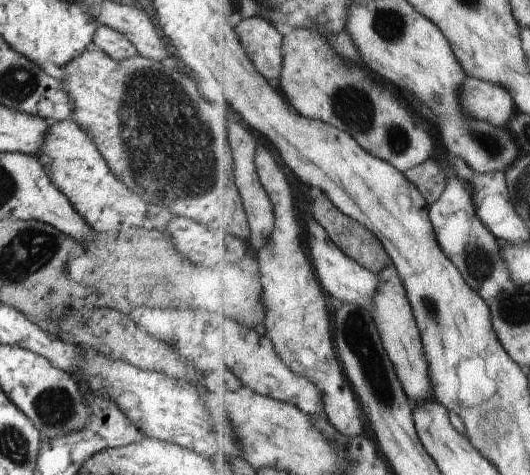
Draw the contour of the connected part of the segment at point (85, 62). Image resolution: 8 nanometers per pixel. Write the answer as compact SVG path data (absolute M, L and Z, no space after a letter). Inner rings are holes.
M85 49L80 55L74 57L73 60L66 62L64 66L60 67L64 72L64 79L60 80L63 91L69 95L73 108L71 109L71 119L76 122L81 130L94 142L94 145L98 148L100 155L106 160L110 171L119 179L122 180L138 197L141 197L146 204L154 205L156 207L166 208L168 213L178 213L178 215L186 215L186 219L194 220L194 217L198 215L202 221L202 224L210 223L208 229L212 229L217 232L227 232L233 236L239 237L240 239L250 241L252 235L252 224L251 219L248 219L246 215L246 223L244 223L244 217L242 217L242 209L244 209L244 196L241 192L241 187L236 183L236 161L234 161L234 153L232 153L232 146L230 145L230 131L220 131L220 129L214 129L208 125L204 125L204 117L198 117L196 109L198 109L198 103L200 103L200 95L196 95L196 85L190 77L186 77L184 73L176 71L176 69L170 69L168 62L164 65L164 62L157 62L136 54L134 57L116 61L113 60L109 55L106 55L102 50L96 51L96 49ZM220 159L226 161L226 165L220 165ZM206 193L204 197L198 199L198 195ZM232 213L232 225L212 225L214 221L220 221L220 219L214 219L214 217L230 217Z

